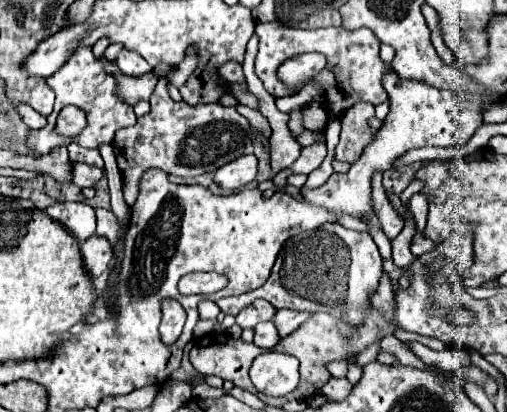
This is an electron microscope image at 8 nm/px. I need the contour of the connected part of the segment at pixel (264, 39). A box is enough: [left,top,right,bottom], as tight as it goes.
[255,21,391,121]

